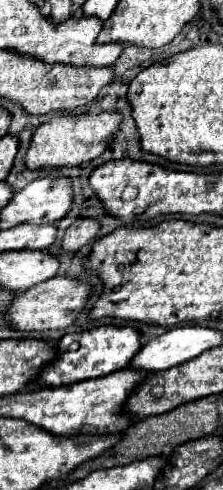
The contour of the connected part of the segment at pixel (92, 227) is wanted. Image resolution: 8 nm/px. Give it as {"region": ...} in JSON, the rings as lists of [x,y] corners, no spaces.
{"region":[[[96,221],[74,223],[66,229],[66,235],[62,239],[62,249],[64,251],[80,251],[80,247],[84,247],[96,239],[98,231],[100,231],[100,225]]]}

